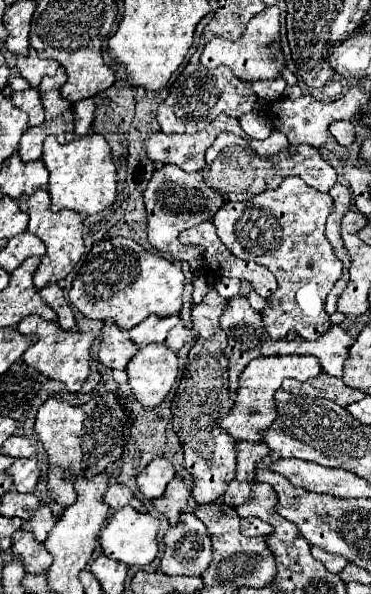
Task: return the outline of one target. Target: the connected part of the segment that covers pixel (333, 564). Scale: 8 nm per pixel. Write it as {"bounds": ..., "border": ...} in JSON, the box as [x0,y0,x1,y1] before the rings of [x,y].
{"bounds":[312,546,348,572],"border":[[[312,546],[312,556],[316,558],[316,560],[320,560],[330,572],[342,572],[342,568],[348,564],[348,560],[346,558],[342,558],[342,556],[336,556],[336,554],[330,554],[330,552],[326,552],[324,548],[318,548],[318,546]]]}

